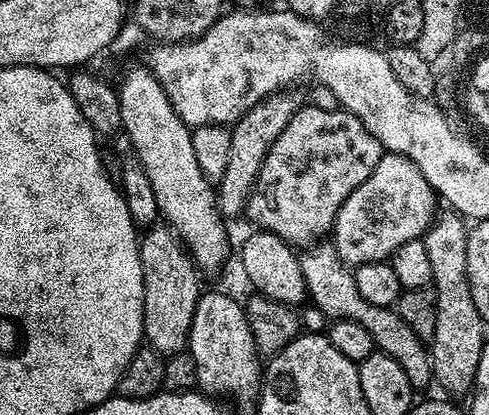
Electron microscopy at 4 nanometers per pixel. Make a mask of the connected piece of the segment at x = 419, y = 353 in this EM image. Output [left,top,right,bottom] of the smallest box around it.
[298,242,432,390]

